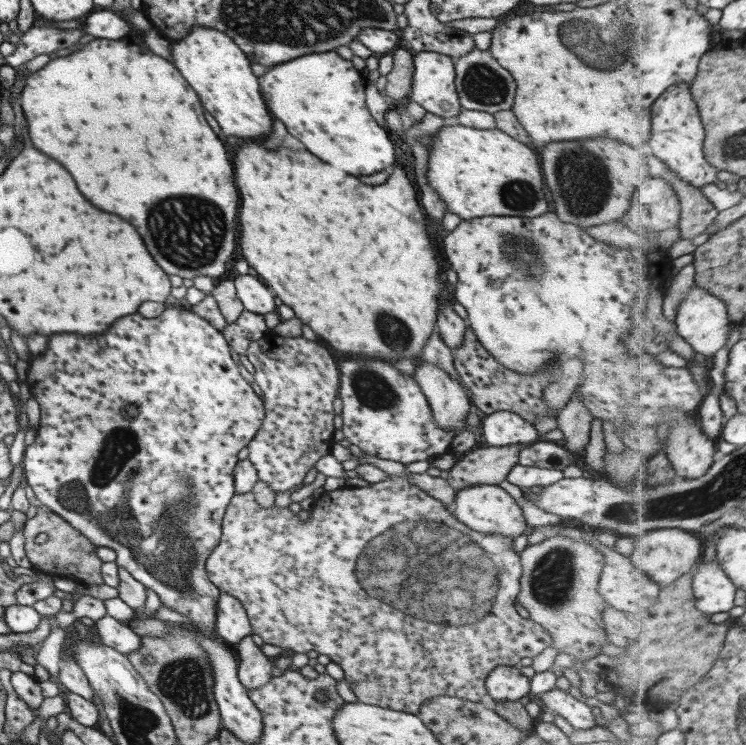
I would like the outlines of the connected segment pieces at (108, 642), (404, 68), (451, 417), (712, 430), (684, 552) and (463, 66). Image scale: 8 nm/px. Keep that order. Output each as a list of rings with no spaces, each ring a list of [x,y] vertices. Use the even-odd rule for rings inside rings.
[[[109,615],[98,618],[93,626],[99,636],[97,641],[121,654],[128,655],[140,645],[140,637],[127,624],[121,625]]]
[[[397,48],[390,55],[393,62],[391,70],[384,76],[384,93],[393,100],[399,100],[410,92],[414,72],[413,54],[409,50]]]
[[[424,362],[417,366],[413,376],[427,399],[434,423],[440,429],[453,431],[454,434],[461,433],[466,425],[466,414],[472,407],[471,400],[464,393],[462,386],[454,381],[441,367],[433,363]]]
[[[712,385],[709,393],[706,394],[702,404],[699,406],[697,415],[702,429],[706,431],[707,436],[716,441],[720,439],[724,423],[726,422],[724,410],[718,397],[720,392],[721,386]]]
[[[679,528],[655,529],[645,535],[638,533],[628,537],[624,541],[624,551],[634,569],[647,571],[647,574],[656,580],[660,586],[671,585],[683,575],[688,576],[691,568],[697,564],[701,558],[705,546],[701,546],[699,536]]]
[[[471,49],[467,55],[453,59],[454,87],[463,109],[479,110],[493,115],[510,110],[515,94],[514,78],[492,56],[488,50]]]

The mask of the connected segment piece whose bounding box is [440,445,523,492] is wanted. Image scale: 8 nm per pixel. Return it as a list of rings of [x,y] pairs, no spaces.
[[[523,445],[509,446],[487,446],[484,448],[474,447],[463,454],[458,455],[457,462],[449,471],[442,472],[440,475],[443,480],[451,480],[451,488],[455,490],[465,490],[467,486],[497,485],[505,480],[506,475],[513,466],[517,465],[519,449]]]

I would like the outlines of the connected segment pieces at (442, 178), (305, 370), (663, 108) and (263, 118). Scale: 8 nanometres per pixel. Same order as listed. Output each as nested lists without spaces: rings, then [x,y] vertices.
[[[452,122],[443,124],[432,136],[432,145],[427,157],[427,182],[447,204],[449,212],[457,214],[463,220],[477,216],[525,216],[531,218],[547,212],[547,200],[541,185],[542,170],[533,150],[513,140],[497,127],[489,130],[477,130]]]
[[[271,330],[252,339],[245,351],[247,360],[253,365],[253,380],[263,393],[264,417],[261,426],[247,443],[247,460],[255,468],[259,481],[265,482],[273,494],[283,493],[291,487],[301,486],[308,470],[315,462],[330,452],[333,443],[333,400],[338,396],[339,371],[329,352],[316,343],[301,336],[279,336]]]
[[[692,83],[670,86],[652,106],[653,126],[651,150],[657,158],[661,158],[668,168],[684,181],[703,188],[705,185],[717,182],[718,168],[713,166],[706,157],[705,127],[700,110],[697,110],[697,101],[691,90]]]
[[[195,25],[185,37],[170,40],[170,52],[173,66],[197,92],[201,106],[221,126],[221,134],[257,140],[271,132],[273,117],[262,99],[258,79],[251,73],[250,62],[245,54],[226,34]]]

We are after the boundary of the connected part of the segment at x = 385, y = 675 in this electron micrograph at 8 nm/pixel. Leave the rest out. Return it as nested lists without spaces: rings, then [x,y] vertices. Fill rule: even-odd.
[[[389,475],[389,478],[365,488],[344,487],[337,492],[324,491],[314,500],[308,510],[308,517],[305,522],[301,522],[297,513],[291,512],[289,508],[277,508],[274,505],[271,508],[259,508],[251,492],[234,494],[223,515],[219,543],[205,559],[206,575],[219,592],[235,598],[241,604],[249,619],[252,634],[258,634],[265,644],[273,644],[284,651],[293,650],[295,653],[315,650],[338,664],[342,668],[344,680],[354,684],[350,690],[357,702],[414,715],[418,713],[423,701],[433,697],[458,696],[463,700],[477,702],[486,694],[484,682],[490,670],[498,666],[518,666],[521,658],[533,658],[550,646],[551,635],[515,611],[522,566],[520,556],[513,550],[513,540],[468,529],[454,518],[450,509],[413,486],[408,478]]]

